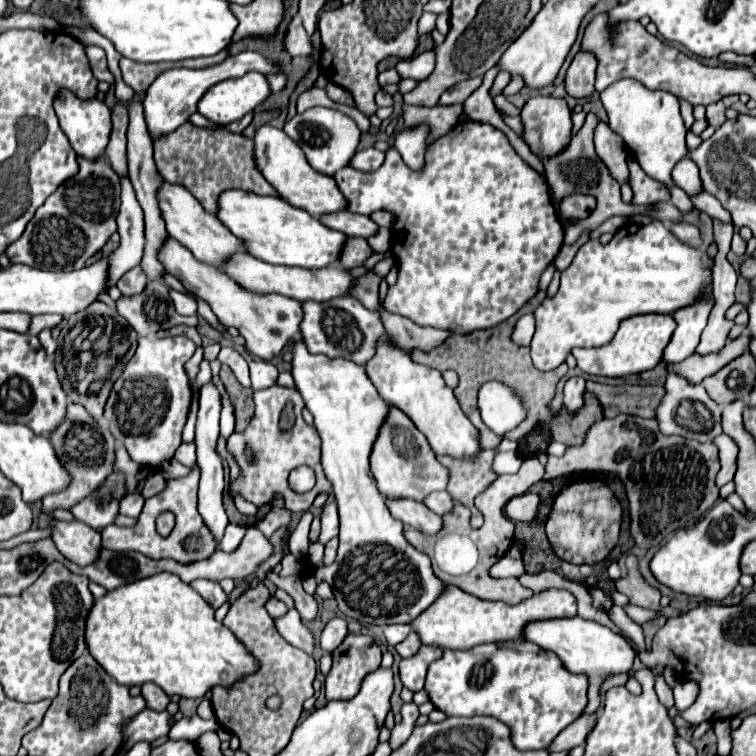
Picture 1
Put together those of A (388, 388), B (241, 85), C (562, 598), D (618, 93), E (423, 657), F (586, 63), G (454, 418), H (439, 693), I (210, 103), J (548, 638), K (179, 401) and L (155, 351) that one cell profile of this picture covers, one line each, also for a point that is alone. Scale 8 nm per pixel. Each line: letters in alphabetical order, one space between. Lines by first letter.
A G
B I
C
D
E
F
H
J
K L

